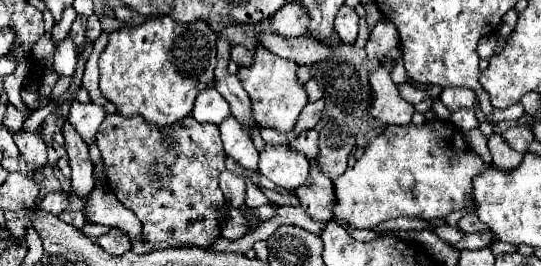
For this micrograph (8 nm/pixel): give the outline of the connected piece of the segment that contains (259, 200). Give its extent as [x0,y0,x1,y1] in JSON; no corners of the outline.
[244,177,270,207]

